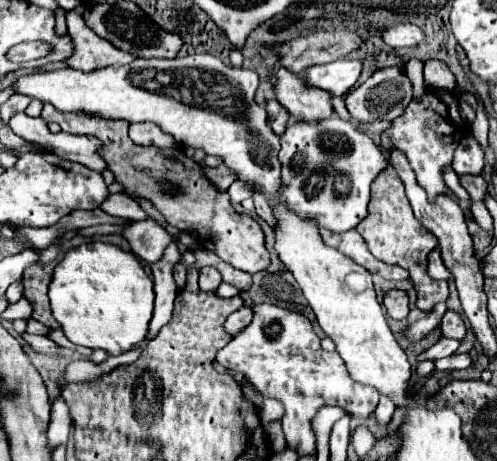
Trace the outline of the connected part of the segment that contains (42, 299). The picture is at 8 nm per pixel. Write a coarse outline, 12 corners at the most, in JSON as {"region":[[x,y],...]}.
{"region":[[59,262],[31,264],[23,272],[23,296],[31,302],[31,318],[51,330],[59,322],[51,316],[47,288]]}

